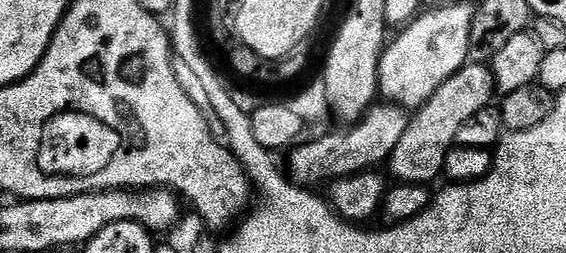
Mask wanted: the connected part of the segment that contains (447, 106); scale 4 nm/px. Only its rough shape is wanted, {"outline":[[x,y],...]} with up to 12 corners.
{"outline":[[468,62],[408,119],[386,170],[428,186],[458,128],[497,97]]}

